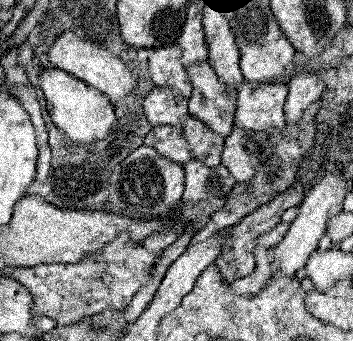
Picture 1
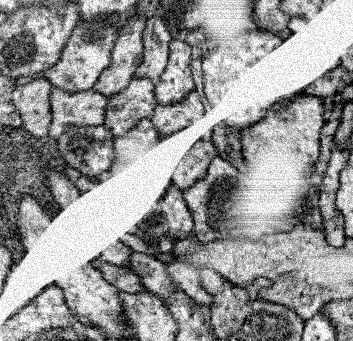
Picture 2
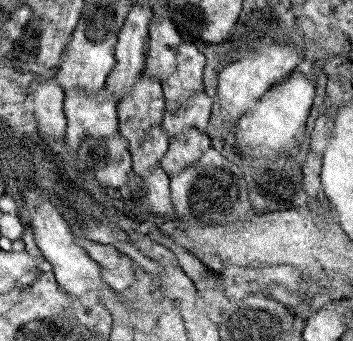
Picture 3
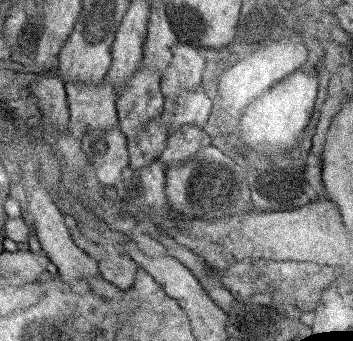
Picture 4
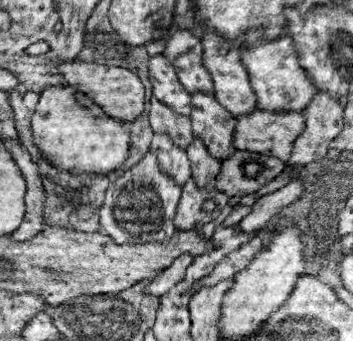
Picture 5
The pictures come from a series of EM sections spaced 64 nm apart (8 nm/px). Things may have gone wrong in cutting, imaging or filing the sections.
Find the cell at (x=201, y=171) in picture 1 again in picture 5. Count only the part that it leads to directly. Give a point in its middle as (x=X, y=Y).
(x=195, y=209)

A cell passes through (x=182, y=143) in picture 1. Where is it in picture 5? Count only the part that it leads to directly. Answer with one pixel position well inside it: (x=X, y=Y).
(x=172, y=160)

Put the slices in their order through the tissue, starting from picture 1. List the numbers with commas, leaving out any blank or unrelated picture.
1, 4, 3, 2, 5

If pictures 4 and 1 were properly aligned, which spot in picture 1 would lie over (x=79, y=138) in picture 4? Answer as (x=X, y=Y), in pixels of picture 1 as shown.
(x=274, y=143)

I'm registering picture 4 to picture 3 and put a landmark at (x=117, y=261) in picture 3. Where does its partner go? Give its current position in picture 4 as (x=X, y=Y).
(x=118, y=261)

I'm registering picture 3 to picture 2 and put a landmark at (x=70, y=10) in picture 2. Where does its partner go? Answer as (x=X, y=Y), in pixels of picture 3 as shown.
(x=73, y=7)

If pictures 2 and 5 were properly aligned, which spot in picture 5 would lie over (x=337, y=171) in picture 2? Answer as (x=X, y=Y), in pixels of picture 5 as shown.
(x=19, y=150)

